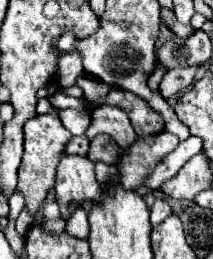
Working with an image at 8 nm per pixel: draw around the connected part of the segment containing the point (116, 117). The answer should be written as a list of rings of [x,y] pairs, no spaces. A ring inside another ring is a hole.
[[[105,104],[105,106],[93,108],[93,122],[91,122],[91,126],[87,128],[85,134],[91,140],[101,132],[109,134],[121,148],[129,148],[137,140],[137,134],[133,132],[129,118],[117,106]]]

